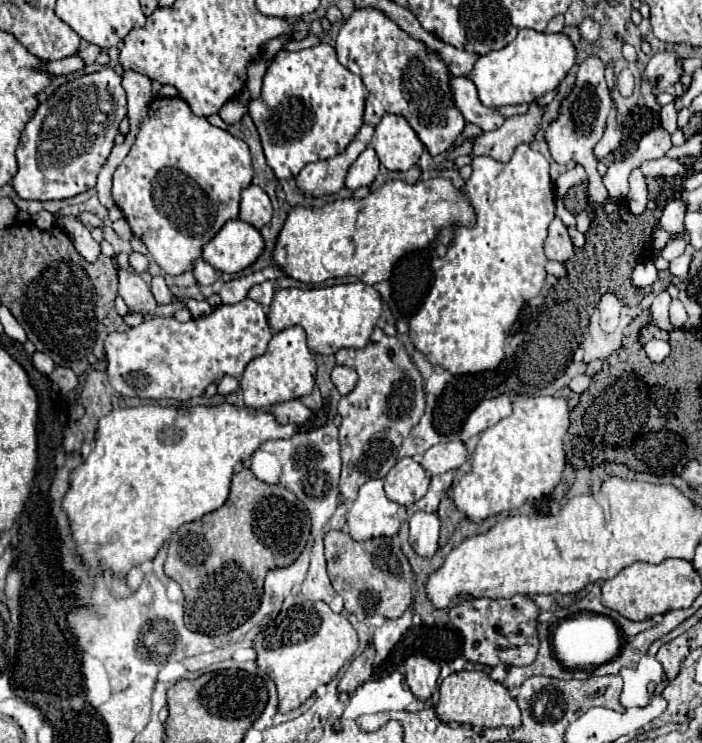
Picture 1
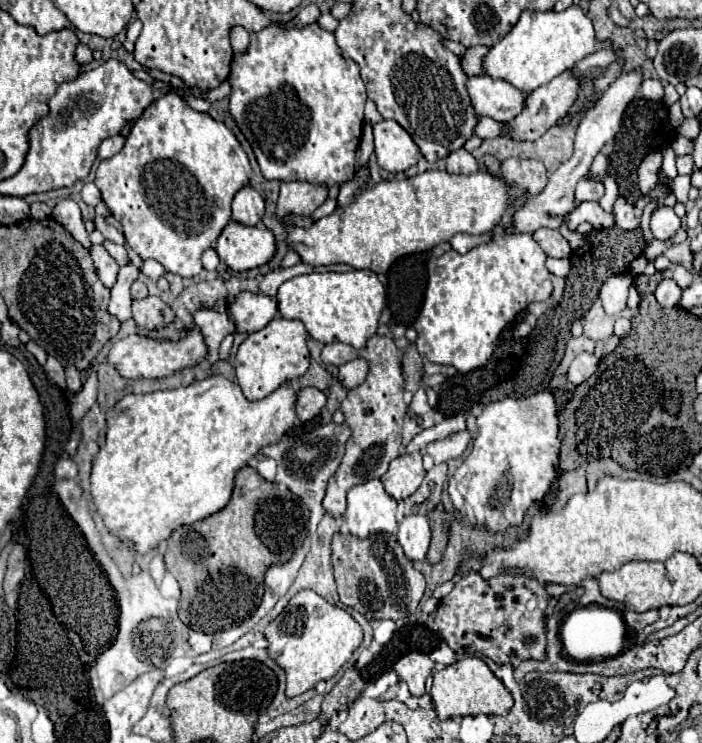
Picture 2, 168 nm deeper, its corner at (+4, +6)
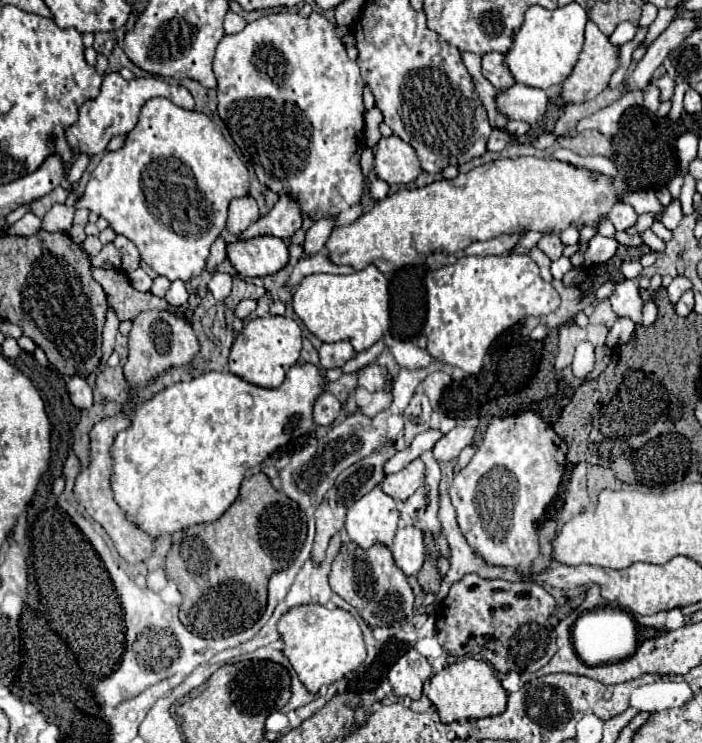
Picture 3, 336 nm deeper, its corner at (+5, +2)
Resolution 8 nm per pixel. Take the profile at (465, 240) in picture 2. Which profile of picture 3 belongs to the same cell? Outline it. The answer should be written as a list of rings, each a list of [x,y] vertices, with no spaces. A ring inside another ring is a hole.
[[[537,247],[531,251],[531,257],[537,261],[537,265],[540,269],[540,275],[543,280],[551,283],[551,281],[553,281],[551,271],[549,271],[549,267],[551,267],[551,259],[549,259],[541,249],[537,249]]]

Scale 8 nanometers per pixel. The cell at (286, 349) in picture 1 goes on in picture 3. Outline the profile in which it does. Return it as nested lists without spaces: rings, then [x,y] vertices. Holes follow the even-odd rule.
[[[257,317],[251,319],[235,337],[227,369],[259,387],[279,387],[291,365],[297,363],[301,353],[301,327],[291,317]]]

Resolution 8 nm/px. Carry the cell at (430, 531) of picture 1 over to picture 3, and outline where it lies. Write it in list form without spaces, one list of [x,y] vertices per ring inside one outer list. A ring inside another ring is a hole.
[[[403,527],[397,531],[391,553],[395,559],[395,565],[407,575],[417,575],[423,559],[425,559],[425,547],[423,547],[423,533],[415,527]]]

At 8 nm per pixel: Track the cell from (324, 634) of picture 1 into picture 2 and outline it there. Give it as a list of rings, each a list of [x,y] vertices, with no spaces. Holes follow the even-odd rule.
[[[304,589],[290,599],[274,621],[268,623],[264,637],[268,639],[268,655],[286,673],[286,697],[296,697],[340,671],[362,645],[362,627],[344,609],[330,605],[318,593]]]

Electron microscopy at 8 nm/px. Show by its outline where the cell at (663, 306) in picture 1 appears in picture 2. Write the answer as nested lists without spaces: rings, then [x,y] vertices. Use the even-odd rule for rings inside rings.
[[[664,279],[664,281],[656,287],[654,297],[656,297],[656,301],[658,301],[662,307],[674,307],[674,305],[680,301],[682,291],[680,291],[680,287],[678,287],[672,279]]]

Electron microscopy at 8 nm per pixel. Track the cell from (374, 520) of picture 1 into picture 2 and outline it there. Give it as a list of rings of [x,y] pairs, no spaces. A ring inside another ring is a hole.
[[[370,479],[348,491],[348,509],[344,513],[352,535],[364,539],[372,533],[396,533],[396,499],[390,497],[380,479]]]

